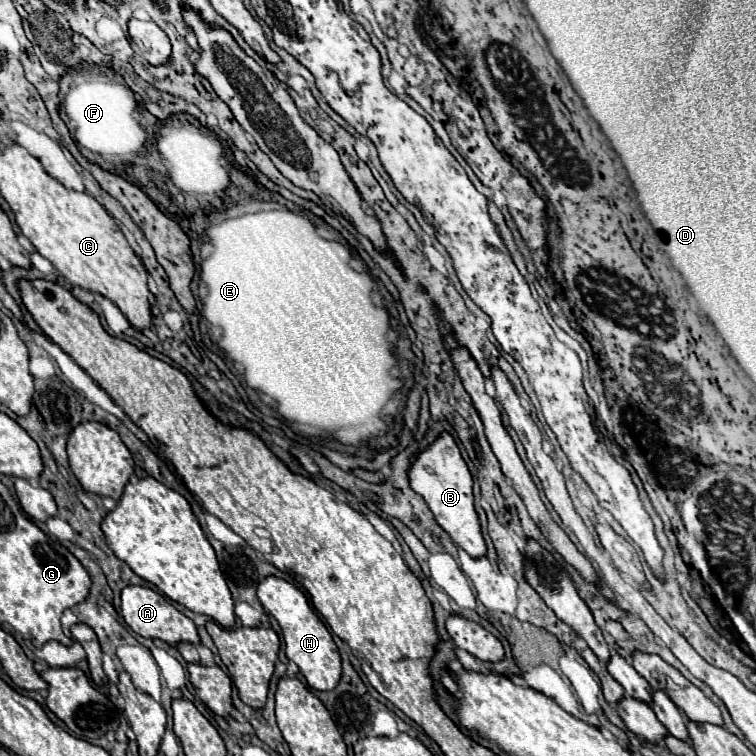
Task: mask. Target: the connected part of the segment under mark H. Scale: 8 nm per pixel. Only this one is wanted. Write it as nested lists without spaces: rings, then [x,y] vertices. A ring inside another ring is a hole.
[[[268,576],[258,586],[258,598],[260,598],[264,610],[270,612],[278,620],[278,624],[282,628],[282,638],[286,644],[286,648],[284,648],[286,656],[290,662],[298,664],[308,686],[314,690],[334,690],[342,676],[342,660],[340,660],[338,648],[332,640],[332,634],[328,632],[324,622],[318,618],[318,614],[312,610],[306,594],[288,580]]]

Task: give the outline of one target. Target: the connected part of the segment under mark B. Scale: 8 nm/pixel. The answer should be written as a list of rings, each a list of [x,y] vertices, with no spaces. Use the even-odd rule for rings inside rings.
[[[442,432],[422,452],[414,454],[408,468],[408,480],[410,480],[410,488],[424,498],[436,522],[450,534],[454,544],[464,548],[472,558],[480,558],[486,554],[486,542],[482,538],[480,520],[474,510],[472,476],[450,432]]]

